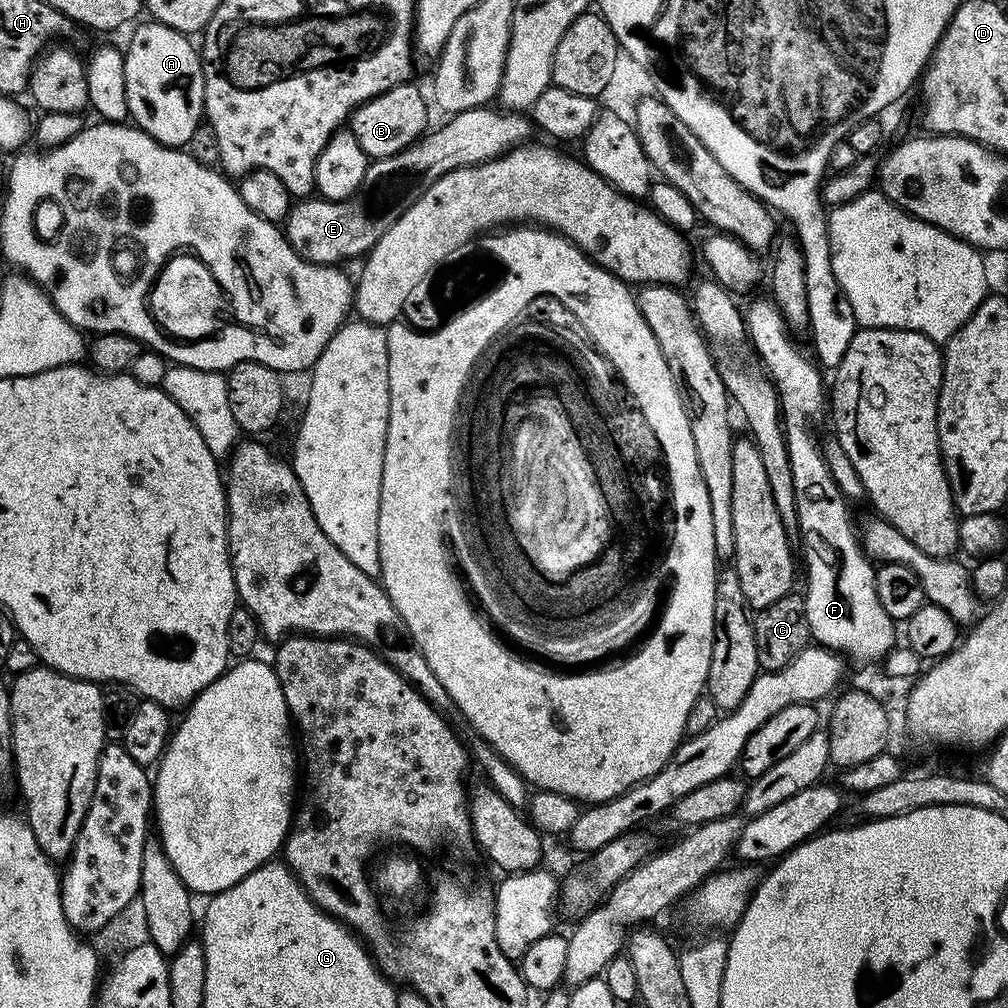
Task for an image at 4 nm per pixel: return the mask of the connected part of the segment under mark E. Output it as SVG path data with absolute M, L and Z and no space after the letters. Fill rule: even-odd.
M485 106L451 115L444 126L434 132L429 131L398 155L372 160L364 175L361 190L350 199L326 200L314 196L297 201L284 221L284 233L291 247L304 260L329 266L344 262L340 260L346 258L365 255L391 224L389 219L378 218L385 203L394 194L394 178L406 173L433 180L450 170L493 160L523 145L531 137L529 134L533 132L534 126L527 115L511 110L498 112L492 108Z

